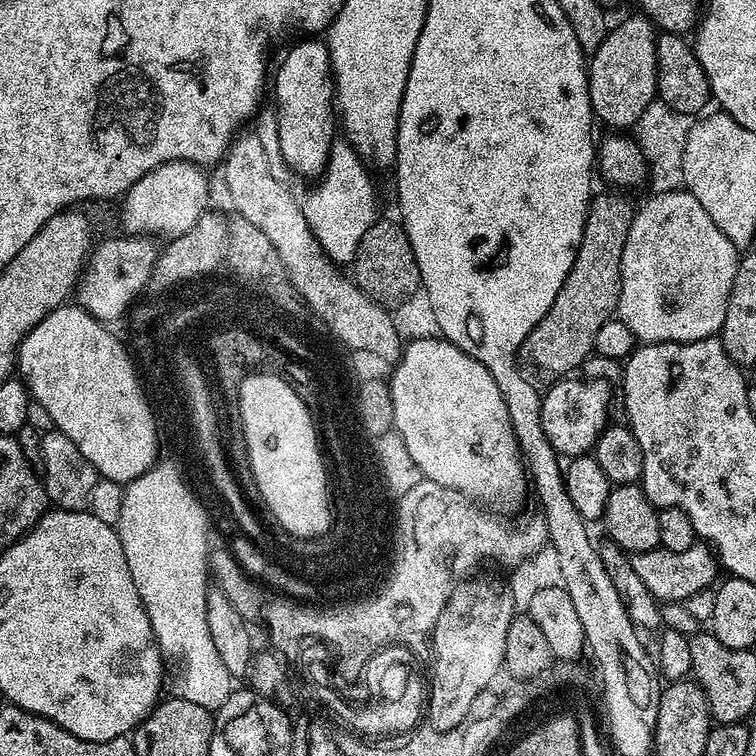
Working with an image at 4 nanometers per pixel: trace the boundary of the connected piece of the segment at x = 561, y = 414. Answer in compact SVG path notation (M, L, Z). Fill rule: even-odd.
M576 378L557 379L556 385L543 393L542 402L542 430L546 430L552 449L564 458L591 453L609 423L609 385L603 379L572 379Z

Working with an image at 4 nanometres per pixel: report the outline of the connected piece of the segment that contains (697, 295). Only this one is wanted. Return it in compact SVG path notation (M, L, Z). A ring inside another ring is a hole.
M687 190L660 193L650 195L644 205L635 209L630 226L630 234L626 234L626 246L622 250L622 282L620 283L620 301L616 307L618 318L635 334L637 341L646 344L685 344L695 340L705 340L719 333L722 322L726 322L726 302L730 298L730 290L734 286L734 274L736 273L736 261L738 259L738 247L714 224L710 215L702 208Z

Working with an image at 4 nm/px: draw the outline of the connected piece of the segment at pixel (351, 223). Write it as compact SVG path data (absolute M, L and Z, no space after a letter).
M333 143L328 165L324 167L319 179L313 183L317 184L302 196L300 209L306 222L322 250L337 266L351 265L356 259L358 242L362 242L362 234L366 234L366 230L370 230L370 226L378 219L376 184L372 181L368 168L369 165L361 160L351 144Z

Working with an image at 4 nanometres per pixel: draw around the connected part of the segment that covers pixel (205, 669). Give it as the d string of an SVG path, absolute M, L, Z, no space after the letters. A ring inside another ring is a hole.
M170 458L153 464L144 476L134 478L130 484L138 493L132 492L130 488L125 489L122 514L118 514L118 522L114 527L120 539L122 554L126 554L126 566L130 566L130 578L134 578L134 586L150 618L152 633L156 636L156 645L160 648L161 657L169 661L172 659L176 663L176 673L173 676L171 673L170 676L171 695L180 696L186 702L195 702L215 714L224 705L226 698L230 698L234 690L234 678L222 663L222 657L214 647L214 638L210 638L210 625L206 623L206 598L210 591L210 532L204 526L203 513L180 483L175 469L171 467Z

